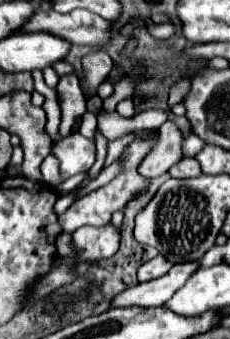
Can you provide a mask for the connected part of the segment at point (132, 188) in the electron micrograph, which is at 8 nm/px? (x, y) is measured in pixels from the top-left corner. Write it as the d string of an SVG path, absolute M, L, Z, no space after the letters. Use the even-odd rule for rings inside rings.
M134 141L134 143L122 153L124 171L122 171L114 181L110 181L108 185L104 185L104 187L100 187L100 189L96 189L96 191L84 195L84 197L80 197L80 199L75 201L62 215L59 215L58 221L63 231L72 234L76 229L80 229L80 227L84 227L84 225L100 227L100 225L104 225L104 223L110 221L112 213L124 209L124 207L136 197L136 193L148 185L148 179L138 175L138 165L140 165L140 161L144 159L144 155L152 149L154 143L156 143L156 141Z

